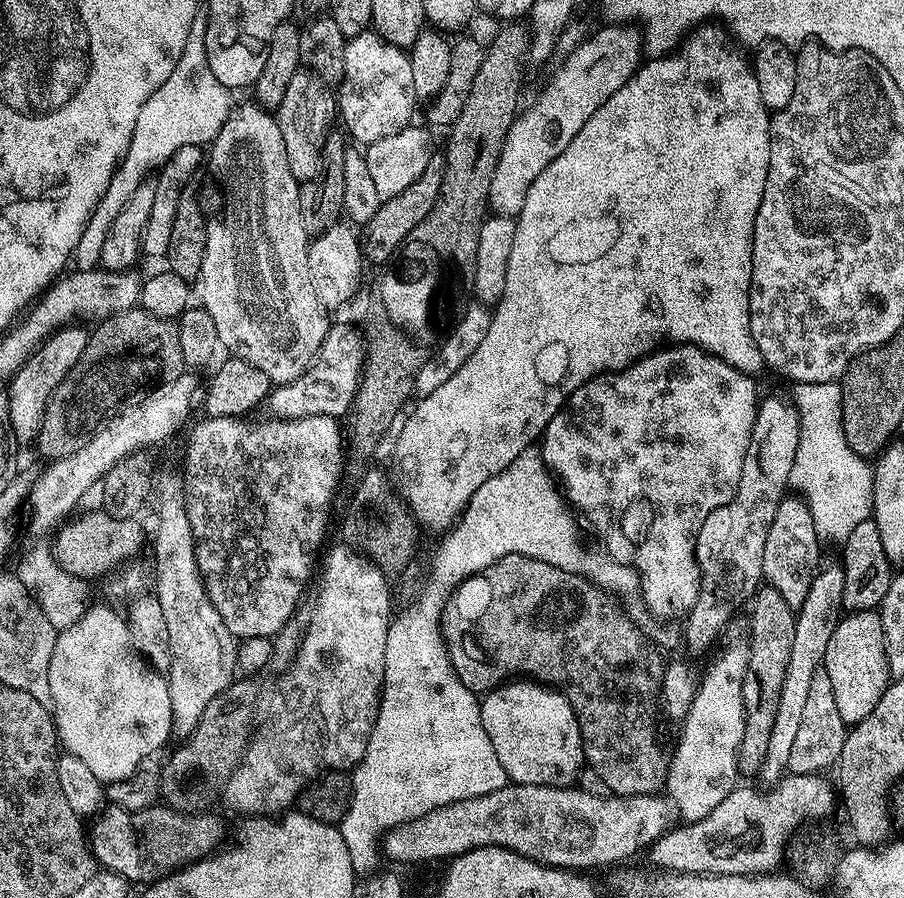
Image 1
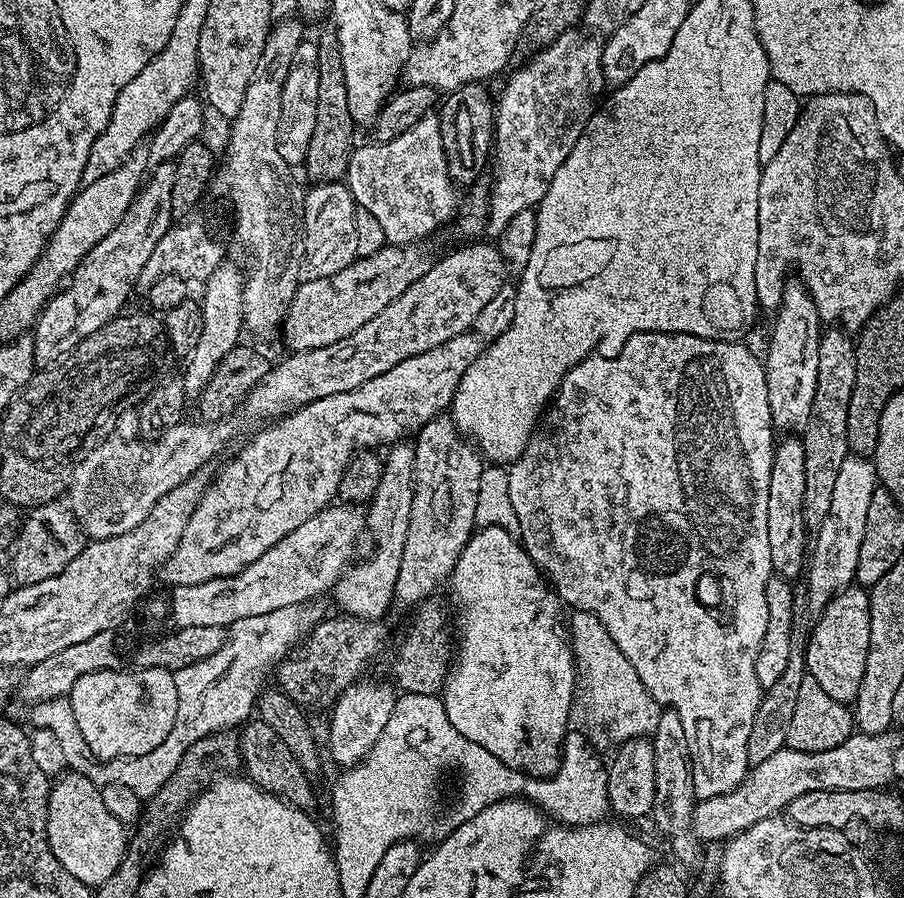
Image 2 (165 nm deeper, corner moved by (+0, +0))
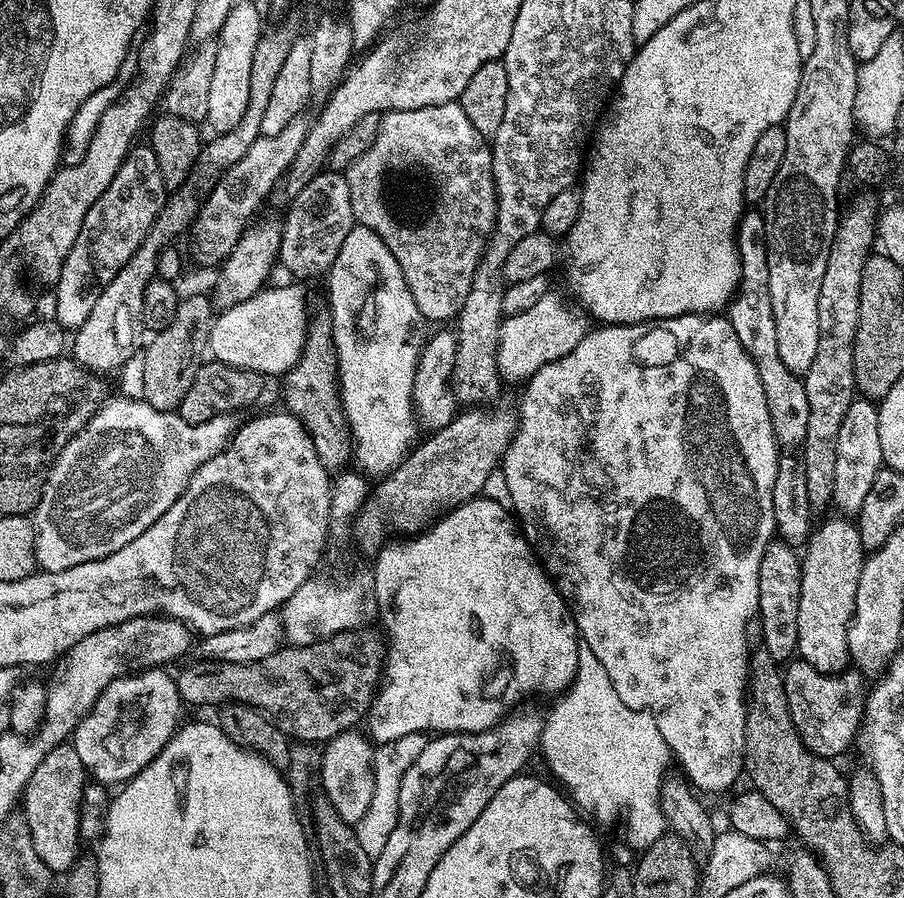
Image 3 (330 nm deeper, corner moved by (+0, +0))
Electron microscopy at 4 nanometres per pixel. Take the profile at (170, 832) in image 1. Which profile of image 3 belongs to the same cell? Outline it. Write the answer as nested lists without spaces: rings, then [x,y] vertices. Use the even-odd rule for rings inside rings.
[[[65,742],[50,750],[50,754],[38,762],[38,770],[30,774],[30,782],[24,788],[22,815],[28,823],[32,845],[38,858],[42,858],[42,862],[54,874],[67,872],[76,857],[81,855],[80,800],[84,796],[85,783],[78,750]]]

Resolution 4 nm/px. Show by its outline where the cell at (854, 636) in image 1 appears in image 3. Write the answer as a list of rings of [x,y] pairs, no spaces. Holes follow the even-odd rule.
[[[832,514],[821,524],[819,521],[802,549],[796,651],[799,659],[814,666],[814,670],[835,674],[849,667],[848,627],[858,598],[858,578],[862,578],[865,559],[866,549],[862,546],[859,527],[840,514]]]

